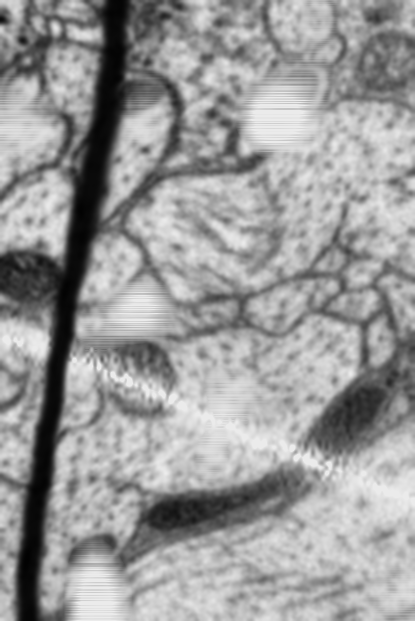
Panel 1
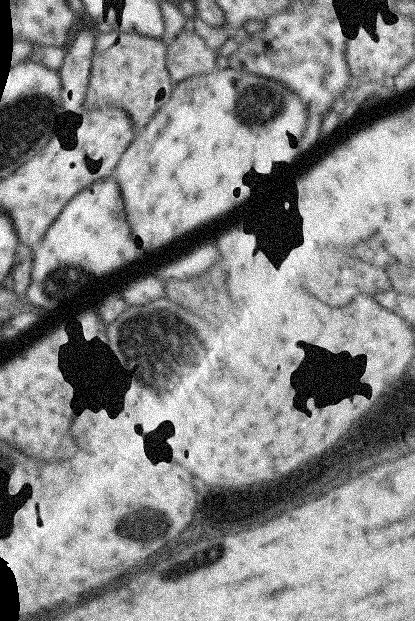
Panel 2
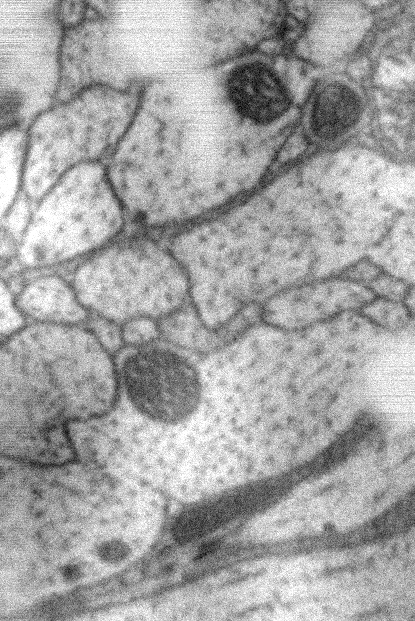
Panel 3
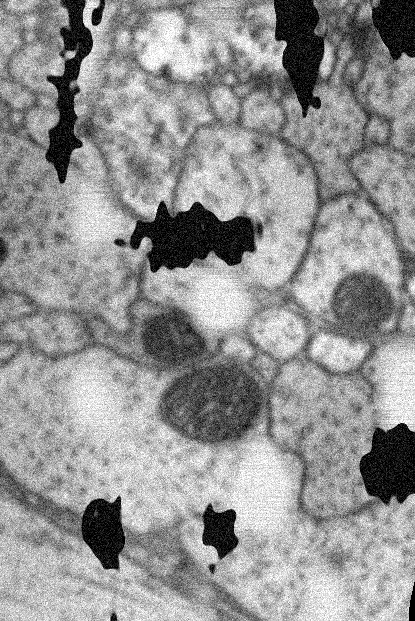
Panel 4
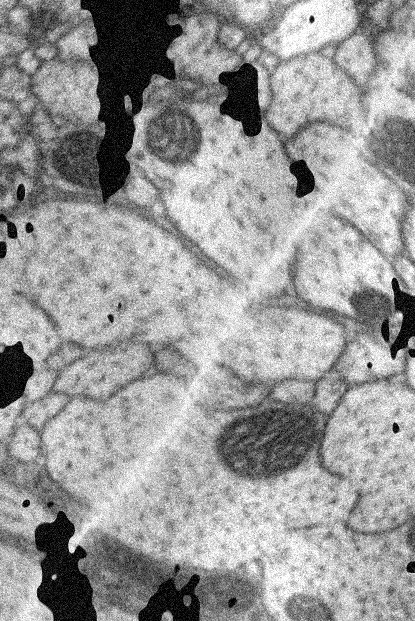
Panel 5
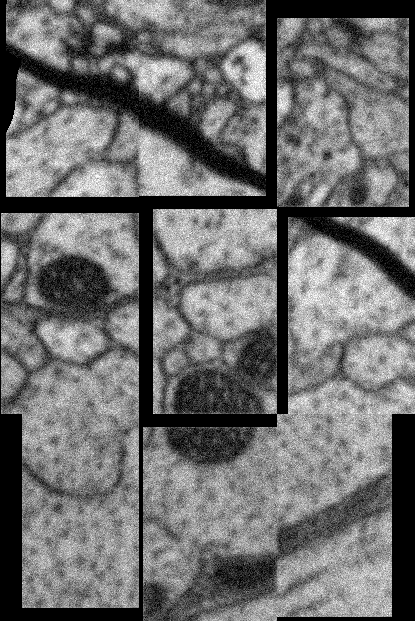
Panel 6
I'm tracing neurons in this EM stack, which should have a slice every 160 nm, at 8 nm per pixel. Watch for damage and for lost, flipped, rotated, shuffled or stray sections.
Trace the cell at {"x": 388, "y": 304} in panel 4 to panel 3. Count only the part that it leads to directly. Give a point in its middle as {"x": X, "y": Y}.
{"x": 81, "y": 215}

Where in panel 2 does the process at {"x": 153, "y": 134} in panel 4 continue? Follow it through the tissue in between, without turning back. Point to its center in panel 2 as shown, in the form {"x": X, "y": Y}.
{"x": 303, "y": 48}

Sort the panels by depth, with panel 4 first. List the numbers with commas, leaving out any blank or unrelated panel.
4, 6, 1, 2, 5, 3

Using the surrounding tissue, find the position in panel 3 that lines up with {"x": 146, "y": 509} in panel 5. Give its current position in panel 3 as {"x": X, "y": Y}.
{"x": 255, "y": 440}

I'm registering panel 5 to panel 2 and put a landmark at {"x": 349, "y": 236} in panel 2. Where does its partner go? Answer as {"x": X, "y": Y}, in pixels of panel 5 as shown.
{"x": 82, "y": 343}

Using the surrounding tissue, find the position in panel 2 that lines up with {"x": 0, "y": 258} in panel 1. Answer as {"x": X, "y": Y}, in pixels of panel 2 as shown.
{"x": 48, "y": 275}

